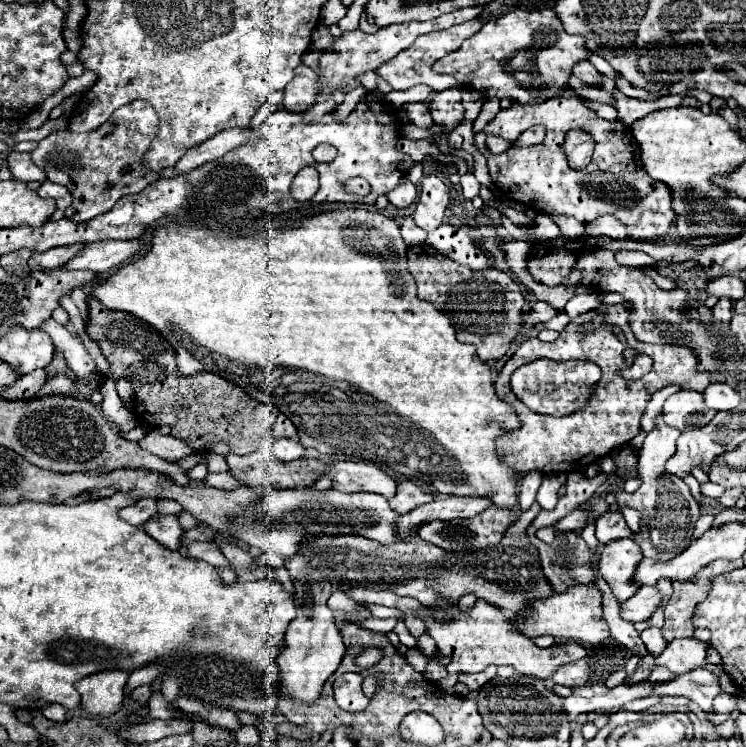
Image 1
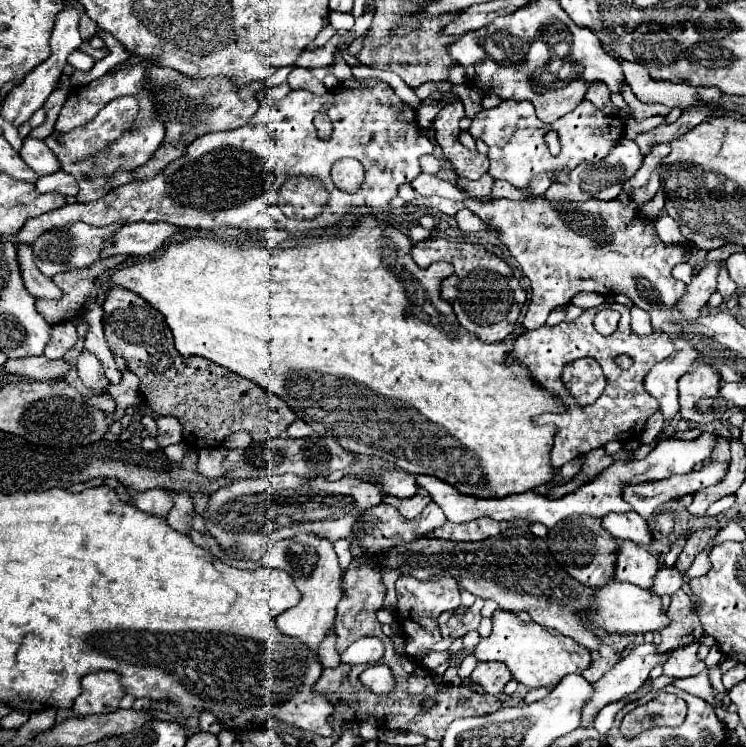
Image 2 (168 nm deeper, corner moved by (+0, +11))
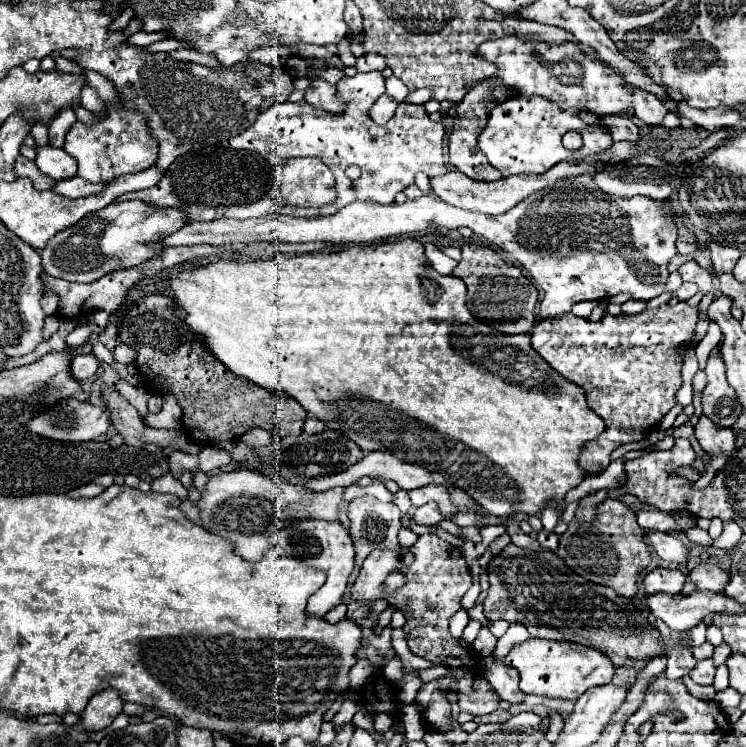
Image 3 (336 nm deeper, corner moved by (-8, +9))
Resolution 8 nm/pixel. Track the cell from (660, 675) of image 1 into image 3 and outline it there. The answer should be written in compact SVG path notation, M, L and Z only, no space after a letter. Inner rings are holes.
M704 659L704 661L698 661L698 665L690 671L690 677L698 685L712 685L714 683L714 673L716 673L714 661L712 659Z

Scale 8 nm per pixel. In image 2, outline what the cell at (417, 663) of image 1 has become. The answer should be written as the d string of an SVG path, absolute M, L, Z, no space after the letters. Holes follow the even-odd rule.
M402 575L396 581L396 593L398 593L398 621L400 629L406 633L406 655L414 657L420 651L430 651L434 643L438 643L440 629L438 629L438 615L442 611L454 609L460 605L460 589L452 577L442 577L438 581L418 581L414 577Z

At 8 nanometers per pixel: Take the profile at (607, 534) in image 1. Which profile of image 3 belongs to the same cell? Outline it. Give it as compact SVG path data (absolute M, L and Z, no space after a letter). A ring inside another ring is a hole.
M648 531L644 537L660 559L664 559L668 563L678 563L678 565L688 563L688 549L674 535L660 533L660 531Z

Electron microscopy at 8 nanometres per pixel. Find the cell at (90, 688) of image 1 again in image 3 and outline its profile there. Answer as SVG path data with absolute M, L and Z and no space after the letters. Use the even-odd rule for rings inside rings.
M102 691L98 695L94 695L84 713L80 715L82 725L86 731L102 731L106 727L112 725L112 721L116 719L118 713L122 713L122 699L116 691Z

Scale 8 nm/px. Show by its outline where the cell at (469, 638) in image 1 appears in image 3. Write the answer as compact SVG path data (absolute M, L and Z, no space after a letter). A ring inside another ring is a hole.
M528 639L522 645L514 645L506 655L504 663L520 673L520 689L532 695L572 699L576 701L584 691L596 685L606 685L612 681L616 667L598 649L582 647L570 641L548 641L548 639Z

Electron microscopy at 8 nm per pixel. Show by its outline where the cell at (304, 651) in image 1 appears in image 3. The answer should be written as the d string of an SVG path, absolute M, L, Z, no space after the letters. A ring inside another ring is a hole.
M300 519L296 523L292 523L286 529L276 531L270 537L272 545L282 545L284 551L298 561L306 561L308 565L322 569L328 577L324 587L320 587L314 597L308 599L308 613L310 615L324 615L326 611L330 611L334 605L340 603L342 593L346 591L346 581L348 575L354 569L354 545L352 545L352 537L350 533L344 529L344 525L340 521L322 521L322 519Z

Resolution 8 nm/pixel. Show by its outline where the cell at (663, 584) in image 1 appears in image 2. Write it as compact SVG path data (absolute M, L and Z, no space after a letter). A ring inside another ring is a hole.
M681 536L679 537L672 549L670 550L671 552L668 552L664 557L665 557L665 565L667 567L673 567L675 565L675 562L683 550L683 547L685 546L687 542L687 537L686 536Z

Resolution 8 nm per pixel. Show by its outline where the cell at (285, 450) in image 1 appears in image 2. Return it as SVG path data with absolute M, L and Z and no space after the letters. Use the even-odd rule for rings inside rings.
M294 421L290 427L288 427L288 431L286 431L286 435L290 437L290 439L300 439L300 437L308 437L312 433L312 429L310 429L310 425L306 425L304 421Z

